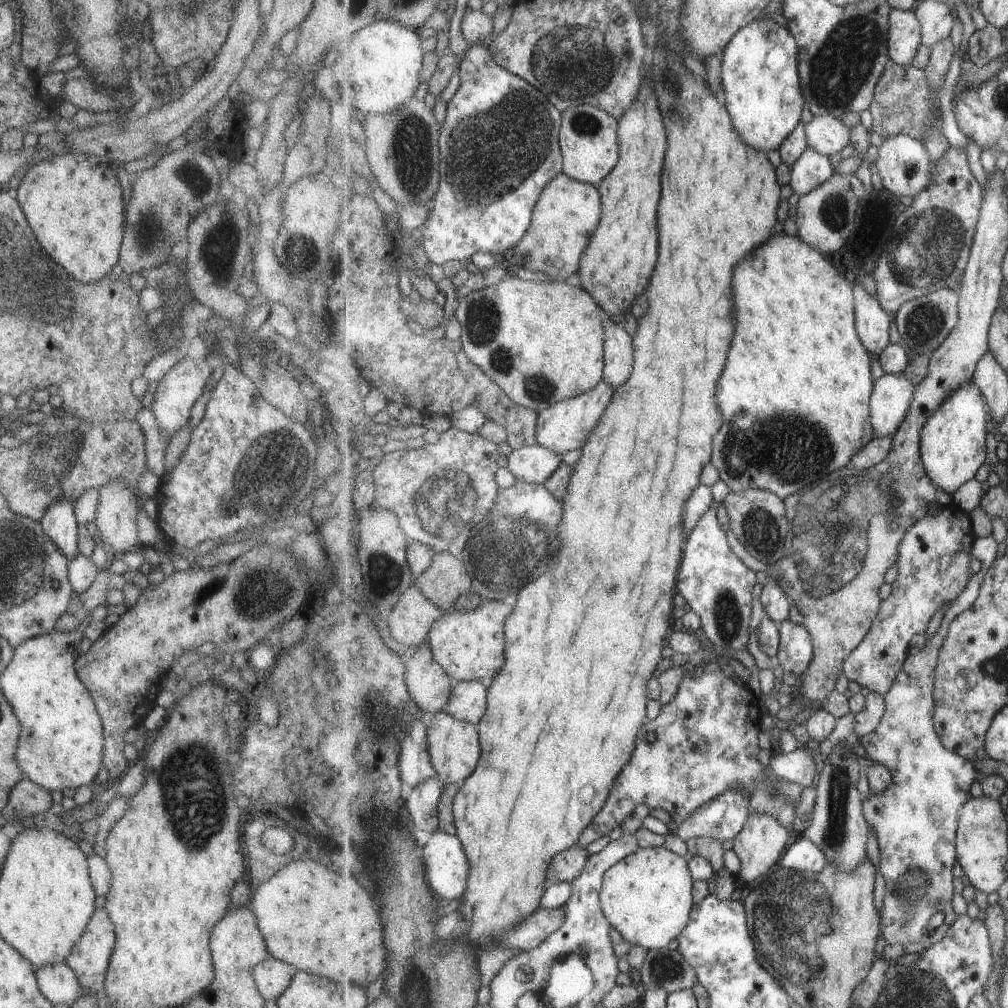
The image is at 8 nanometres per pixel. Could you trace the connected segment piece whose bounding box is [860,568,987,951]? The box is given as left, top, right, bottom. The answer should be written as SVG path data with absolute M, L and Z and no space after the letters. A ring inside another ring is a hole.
M981 571L970 578L967 588L950 603L943 612L940 625L930 639L926 639L923 648L915 655L908 655L904 667L896 678L892 689L884 696L886 709L877 730L863 735L860 739L865 748L866 757L875 763L887 765L893 773L892 783L885 792L863 794L863 808L870 828L877 836L880 852L880 872L886 881L886 900L882 907L882 932L887 944L919 944L926 951L932 944L945 938L949 927L956 921L953 910L953 868L958 861L957 831L960 810L971 799L971 786L977 776L972 760L949 750L936 730L934 695L937 686L937 665L941 656L941 647L952 620L965 612L979 598L987 571ZM942 911L945 919L941 926L927 934L927 922L935 912Z

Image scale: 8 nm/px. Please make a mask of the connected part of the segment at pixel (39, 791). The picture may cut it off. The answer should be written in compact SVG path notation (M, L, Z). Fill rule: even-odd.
M25 776L8 792L7 808L17 811L20 816L29 815L31 818L35 814L44 813L49 810L51 803L50 792Z

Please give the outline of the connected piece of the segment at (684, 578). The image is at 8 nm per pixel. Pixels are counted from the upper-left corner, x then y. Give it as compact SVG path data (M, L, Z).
M709 509L684 544L684 557L675 589L691 610L701 616L701 631L714 645L718 654L728 657L737 650L747 648L755 584L757 572L743 564L743 560L733 552L716 510Z

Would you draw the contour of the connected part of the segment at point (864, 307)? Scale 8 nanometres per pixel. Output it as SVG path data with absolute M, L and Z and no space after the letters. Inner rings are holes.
M858 281L853 283L856 299L856 327L861 334L863 344L872 354L872 359L880 358L880 354L891 344L891 315L881 306L879 298L871 296Z

